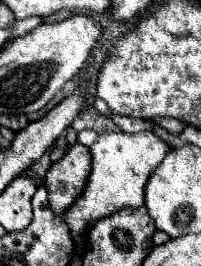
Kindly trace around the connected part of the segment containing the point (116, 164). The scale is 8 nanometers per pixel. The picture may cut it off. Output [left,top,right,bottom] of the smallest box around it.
[64,131,170,245]

